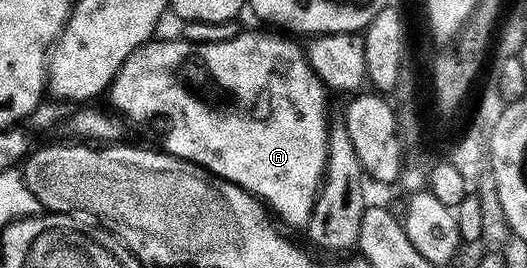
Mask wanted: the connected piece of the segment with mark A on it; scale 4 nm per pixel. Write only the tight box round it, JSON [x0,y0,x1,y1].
[110,31,330,227]

